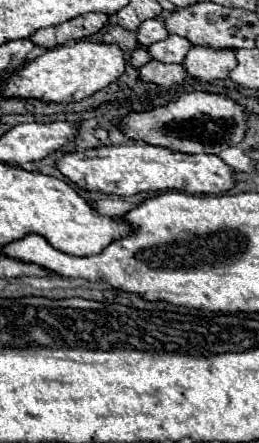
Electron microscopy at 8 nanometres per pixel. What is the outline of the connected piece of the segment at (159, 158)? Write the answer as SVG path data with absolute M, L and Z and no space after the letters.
M103 145L85 151L65 153L55 167L85 191L99 191L107 195L135 195L135 193L161 193L181 191L191 195L201 193L225 193L233 187L233 171L215 155L183 155L155 145Z

